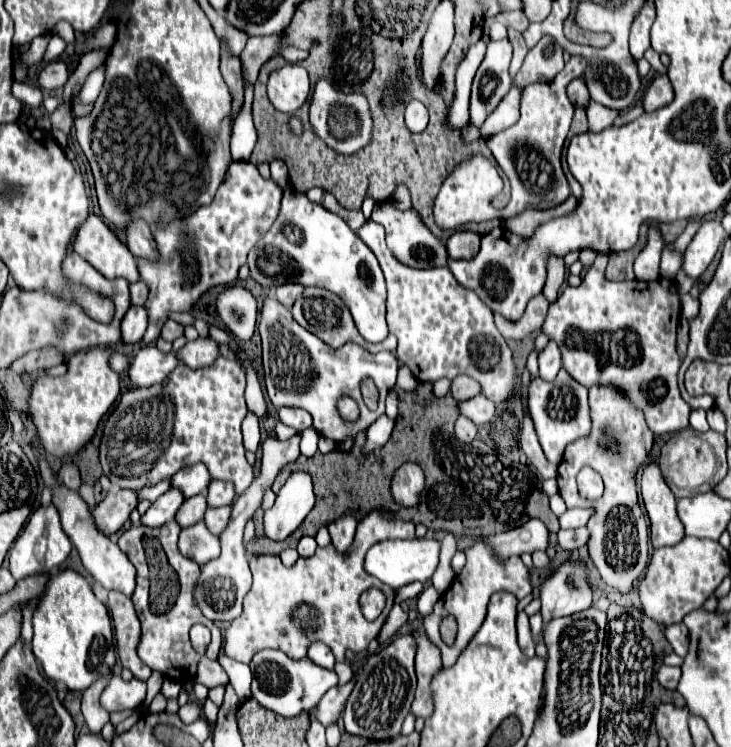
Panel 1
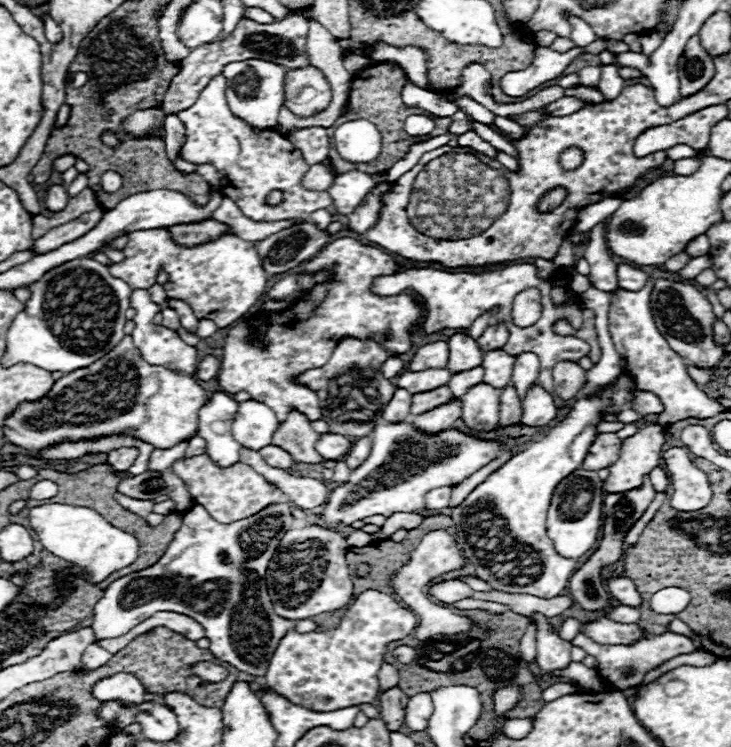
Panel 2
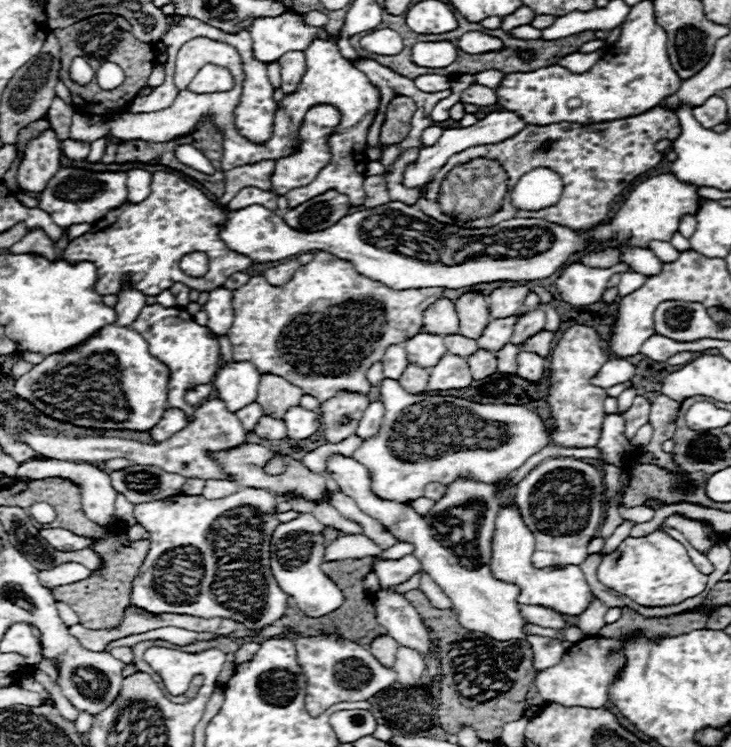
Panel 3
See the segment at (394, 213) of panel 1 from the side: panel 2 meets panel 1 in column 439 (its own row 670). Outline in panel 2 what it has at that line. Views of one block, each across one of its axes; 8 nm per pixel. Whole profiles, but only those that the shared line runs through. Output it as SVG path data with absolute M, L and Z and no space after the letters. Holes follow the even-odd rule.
M194 504L188 512L182 514L182 526L174 534L174 540L170 542L166 556L158 560L152 568L122 576L114 580L98 600L94 608L94 638L116 638L126 632L130 632L134 626L150 618L154 612L182 612L186 616L192 616L198 620L204 630L206 638L210 640L210 652L222 660L232 664L236 670L248 674L248 676L264 676L268 662L280 642L280 638L294 628L294 622L276 616L272 610L270 596L266 592L266 568L268 562L278 546L278 540L294 528L296 520L292 518L292 508L288 504L276 504L270 506L246 520L238 520L234 524L218 524L208 516L208 512Z

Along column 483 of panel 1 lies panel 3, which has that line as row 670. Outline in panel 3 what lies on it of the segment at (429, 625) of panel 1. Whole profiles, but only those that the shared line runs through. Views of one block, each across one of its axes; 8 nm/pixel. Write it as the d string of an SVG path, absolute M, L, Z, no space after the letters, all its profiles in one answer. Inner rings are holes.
M586 638L574 644L562 660L536 674L536 690L546 704L559 703L567 707L602 708L608 702L608 688L618 680L618 674L626 666L626 658L620 652L620 644L610 638Z

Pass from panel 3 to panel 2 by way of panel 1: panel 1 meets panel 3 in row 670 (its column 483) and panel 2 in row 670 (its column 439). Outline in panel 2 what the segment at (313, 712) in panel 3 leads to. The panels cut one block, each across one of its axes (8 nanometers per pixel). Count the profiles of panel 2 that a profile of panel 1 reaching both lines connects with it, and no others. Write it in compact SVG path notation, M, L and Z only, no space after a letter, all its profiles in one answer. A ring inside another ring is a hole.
M364 590L348 606L346 616L336 630L306 634L290 630L272 654L264 680L274 692L310 710L330 712L346 706L370 704L380 692L378 670L386 646L406 638L416 626L416 614L402 608L396 600L378 590Z

